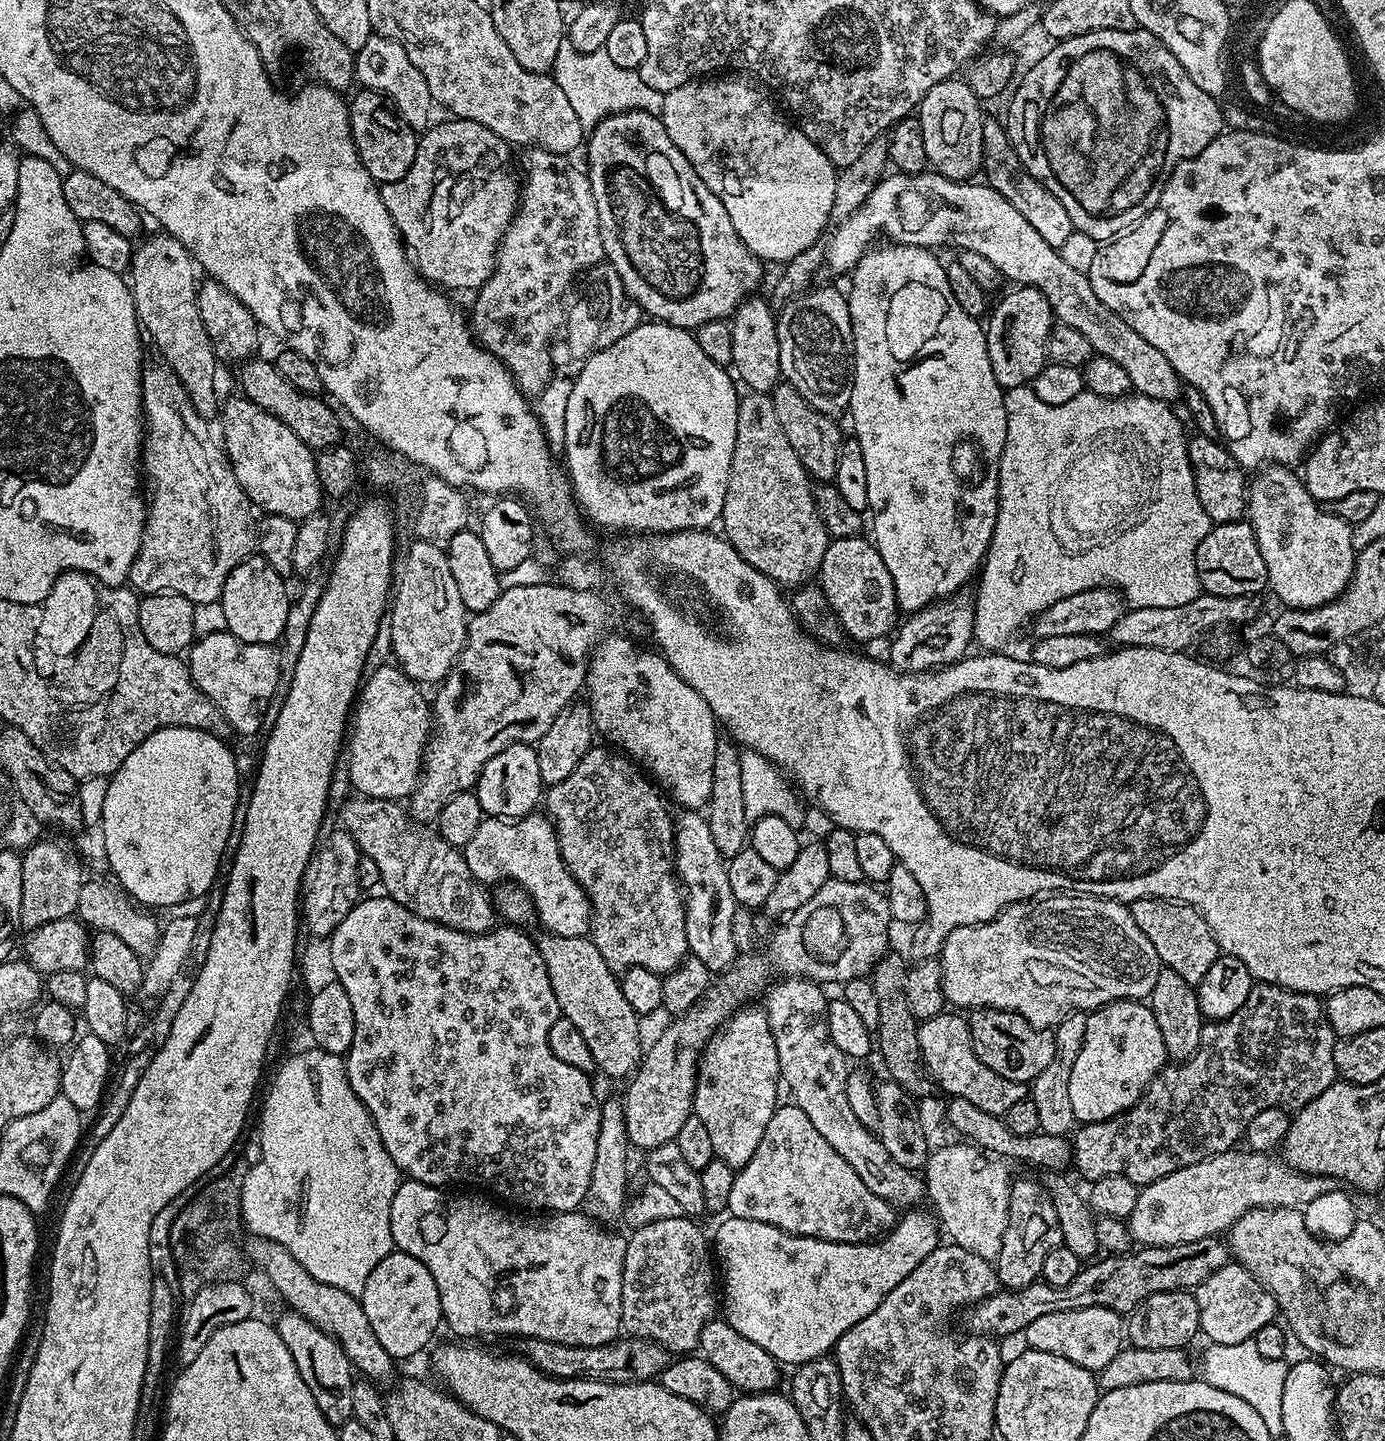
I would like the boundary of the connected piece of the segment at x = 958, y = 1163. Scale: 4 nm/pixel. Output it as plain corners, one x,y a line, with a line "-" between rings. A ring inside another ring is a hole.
956,1143
960,1144
948,1144
929,1153
924,1167
925,1193
951,1243
994,1262
1001,1253
1006,1222
1009,1221
1012,1178
1001,1161
983,1154
975,1145

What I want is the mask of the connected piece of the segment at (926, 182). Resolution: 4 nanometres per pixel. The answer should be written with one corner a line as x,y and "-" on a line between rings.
933,170
919,172
917,176
898,171
885,175
880,183
874,186
862,207
837,223
840,225
828,242
828,250
826,248
822,254
823,267
829,268
836,276
847,277
856,269
869,248
877,243
876,235
880,231
884,231
892,239
889,241
896,246
913,244
919,248
940,250
943,244
952,243
956,250
974,250
975,253
988,258
1000,271
1001,277
1008,279
1009,276
1013,285
1036,287
1040,290
1052,308
1053,317
1059,323
1078,330
1078,334
1083,334
1086,342
1090,342
1095,355
1110,358
1110,362
1118,362
1118,366
1126,370
1126,378
1130,378
1132,388
1139,395
1165,402
1179,401
1182,396
1182,381
1170,366
1170,362
1166,362
1166,354
1154,350
1154,346
1150,346
1146,338
1130,330
1130,326
1126,326
1126,322
1122,322
1122,318
1118,318
1114,310
1107,308
1098,298
1098,294
1094,294
1088,281
1088,273
1071,268
1061,258
1059,251
1052,248
1050,242
1044,241
1038,230
1034,230
1034,226
1030,226
1030,222
1026,222
1026,218
1022,218
1022,214
1018,214
1018,210
1014,210
1014,206
1010,206
1010,202
1006,202
1002,194
998,194
998,190
994,190
986,182
974,183
976,182
951,180

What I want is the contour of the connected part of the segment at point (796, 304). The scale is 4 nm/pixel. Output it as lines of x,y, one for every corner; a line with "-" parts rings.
816,288
805,290
792,297
783,305
782,310
779,309
776,316
777,338
781,348
781,368
780,375
790,386
794,386
794,390
798,390
798,394
802,394
802,398
806,398
806,402
810,402
810,406
814,406
814,410
818,410
822,414
836,418
839,412
847,413
849,411
848,403
852,397
852,377
854,375
854,334
852,333
852,323
850,322
850,310
848,309
848,297
843,291
840,292
836,288

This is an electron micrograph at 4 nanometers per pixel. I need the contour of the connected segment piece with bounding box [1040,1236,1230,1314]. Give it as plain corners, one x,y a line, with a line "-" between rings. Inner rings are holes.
1207,1236
1198,1242
1157,1248
1144,1246
1123,1254
1105,1255
1105,1260
1093,1259
1081,1267
1079,1274
1070,1281
1070,1286
1055,1288
1048,1285
1040,1288
1040,1292
1044,1292
1044,1314
1082,1308
1109,1308
1121,1314
1130,1314
1142,1302
1146,1302
1150,1294
1194,1290
1206,1278
1210,1278
1214,1270
1222,1270
1222,1266
1230,1263
1229,1245
1220,1240
1223,1239

